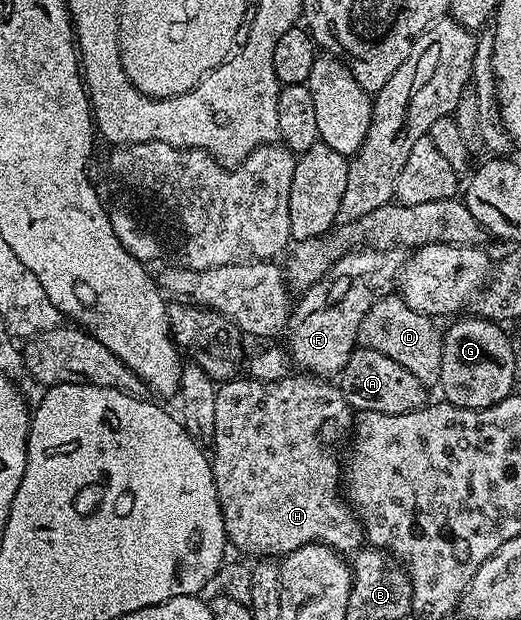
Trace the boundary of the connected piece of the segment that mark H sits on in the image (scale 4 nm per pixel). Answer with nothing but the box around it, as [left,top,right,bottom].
[212,373,364,557]

